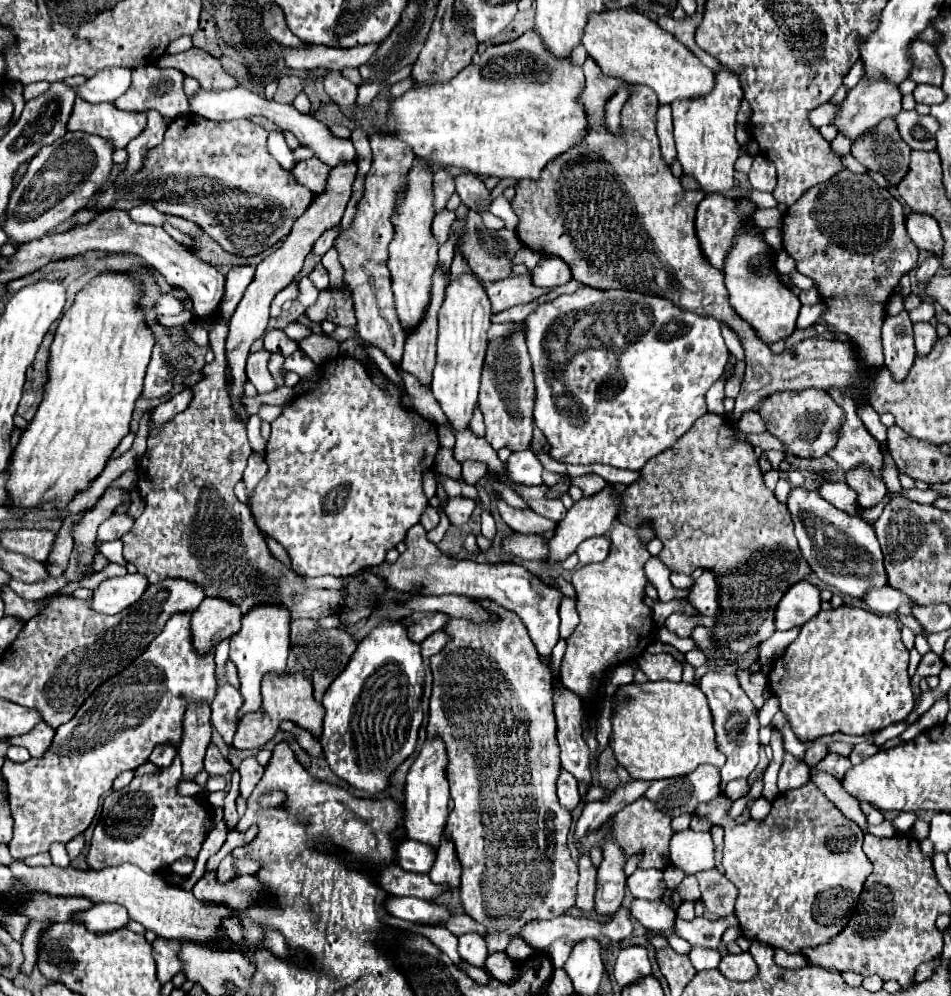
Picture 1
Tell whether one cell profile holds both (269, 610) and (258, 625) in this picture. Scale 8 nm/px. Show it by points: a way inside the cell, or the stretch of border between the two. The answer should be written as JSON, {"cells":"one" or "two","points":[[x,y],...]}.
{"cells":"one","points":[[265,618]]}

